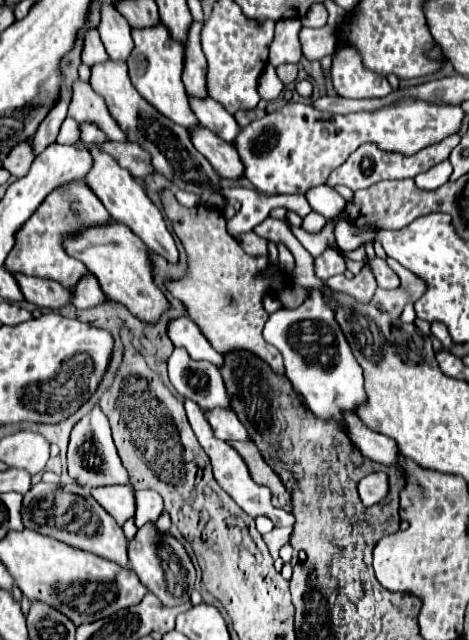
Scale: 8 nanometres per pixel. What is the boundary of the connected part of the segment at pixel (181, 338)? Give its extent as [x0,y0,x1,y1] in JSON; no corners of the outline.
[169,318,223,368]

